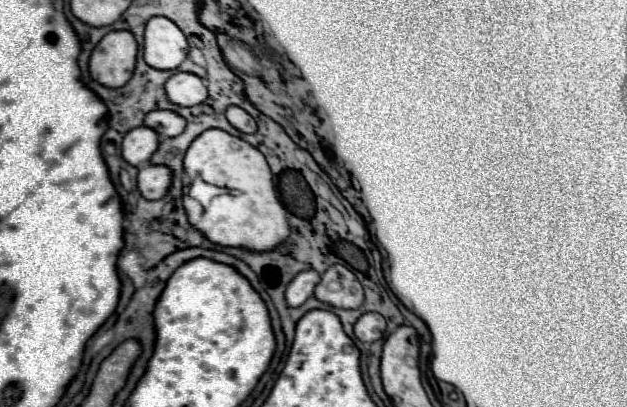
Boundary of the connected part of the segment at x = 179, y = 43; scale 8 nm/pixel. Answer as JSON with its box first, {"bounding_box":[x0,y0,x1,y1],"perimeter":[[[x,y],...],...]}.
{"bounding_box":[143,17,189,71],"perimeter":[[[153,17],[145,25],[143,59],[149,67],[159,71],[177,69],[189,53],[183,31],[165,17]]]}

